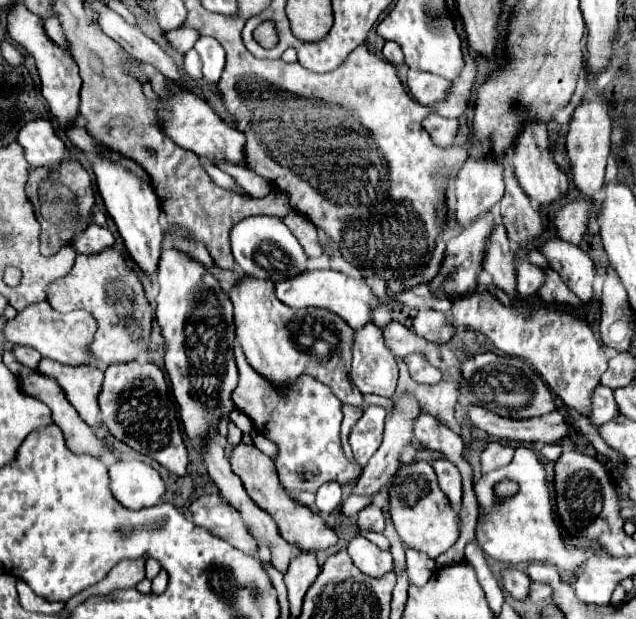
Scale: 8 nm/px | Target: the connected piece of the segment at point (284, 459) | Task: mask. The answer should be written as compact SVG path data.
M240 345L234 347L236 365L238 365L238 387L232 393L236 407L248 415L258 433L278 447L274 459L280 483L288 493L310 491L316 493L318 487L326 481L338 481L340 485L358 477L362 467L350 463L342 453L340 443L340 423L342 423L342 403L330 389L316 381L314 377L300 375L288 387L274 387L266 377L258 375L246 361Z

